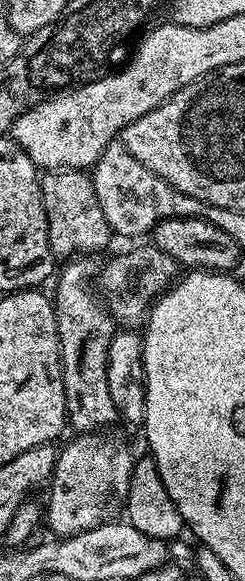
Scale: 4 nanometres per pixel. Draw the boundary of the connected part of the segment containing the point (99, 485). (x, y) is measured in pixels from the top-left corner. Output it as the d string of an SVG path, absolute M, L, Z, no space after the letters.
M110 430L104 433L84 432L70 441L64 448L57 453L55 468L52 471L52 477L48 484L50 492L44 508L44 520L46 526L53 531L55 537L68 537L78 535L84 531L90 531L101 523L109 521L117 509L121 509L125 503L127 492L129 490L129 480L131 470L135 463L135 457L132 456L125 442Z

